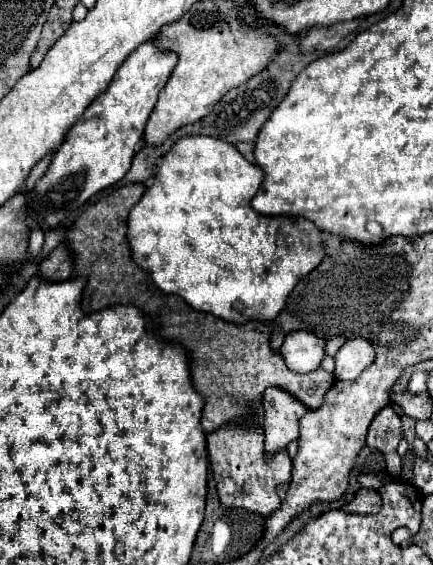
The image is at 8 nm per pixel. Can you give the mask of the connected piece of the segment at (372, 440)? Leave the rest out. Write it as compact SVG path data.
M393 406L383 408L371 422L367 434L367 446L379 450L387 460L387 472L391 476L399 476L399 454L397 444L403 438L401 416Z

